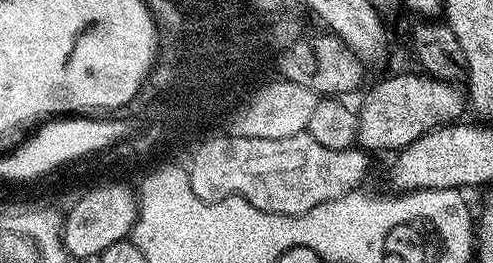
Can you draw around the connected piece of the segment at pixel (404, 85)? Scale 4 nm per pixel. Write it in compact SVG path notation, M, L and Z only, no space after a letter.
M399 72L396 76L387 76L384 80L379 80L371 88L371 93L363 100L363 105L357 108L359 125L355 139L358 147L368 153L391 152L398 153L400 148L409 146L421 138L421 134L431 132L435 128L442 128L452 122L458 121L459 116L468 107L469 100L464 89L458 83L450 80L436 80L433 76L418 74L414 76L411 72Z

